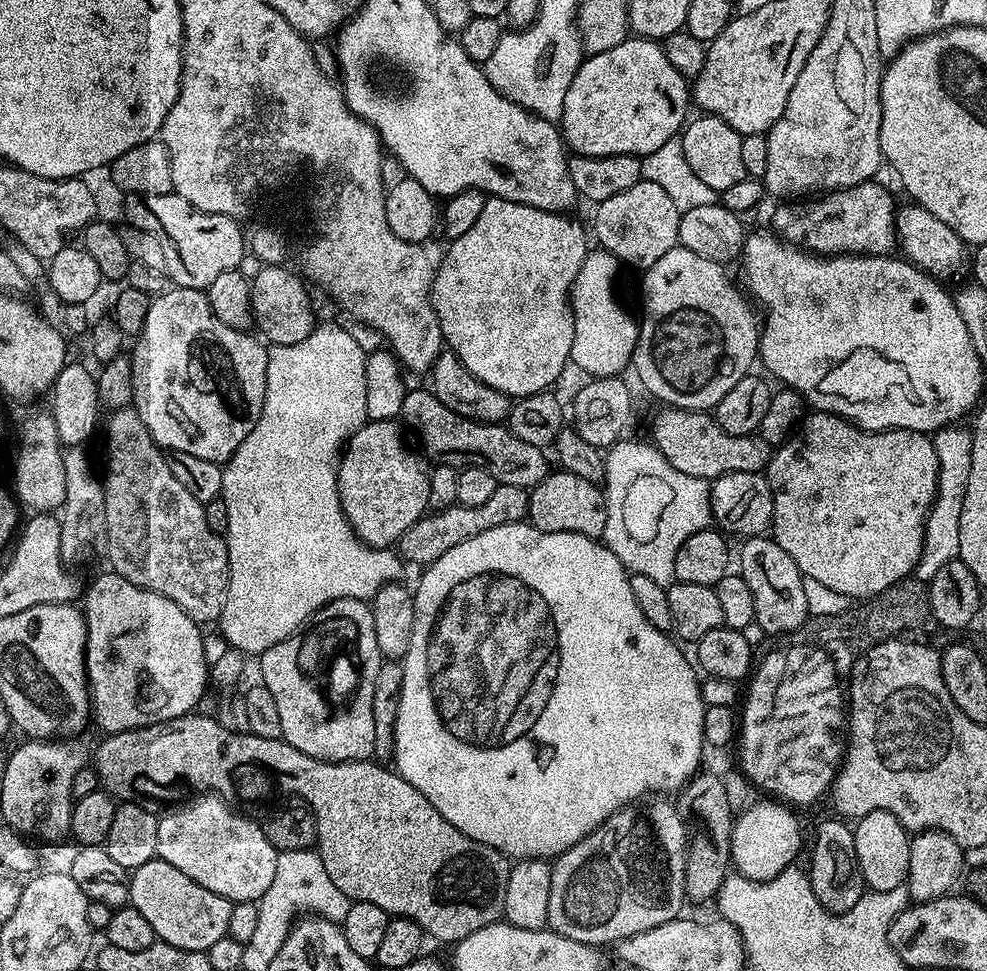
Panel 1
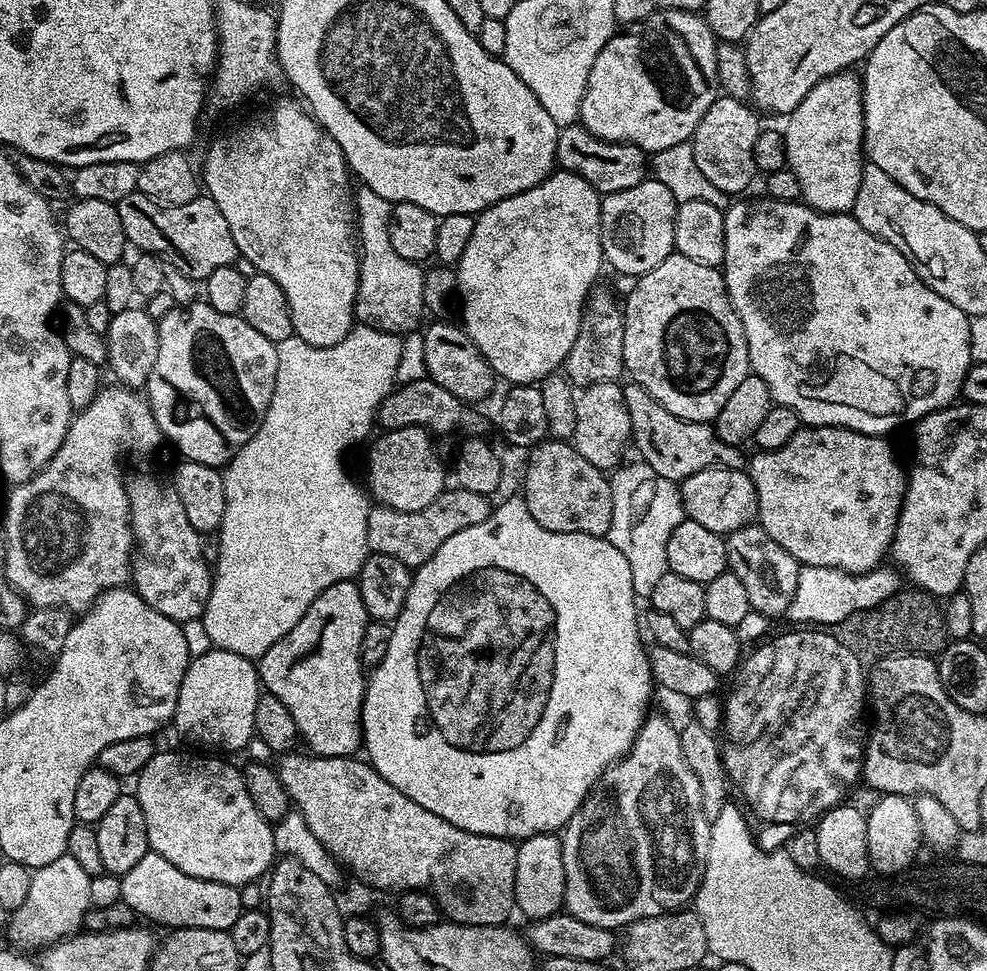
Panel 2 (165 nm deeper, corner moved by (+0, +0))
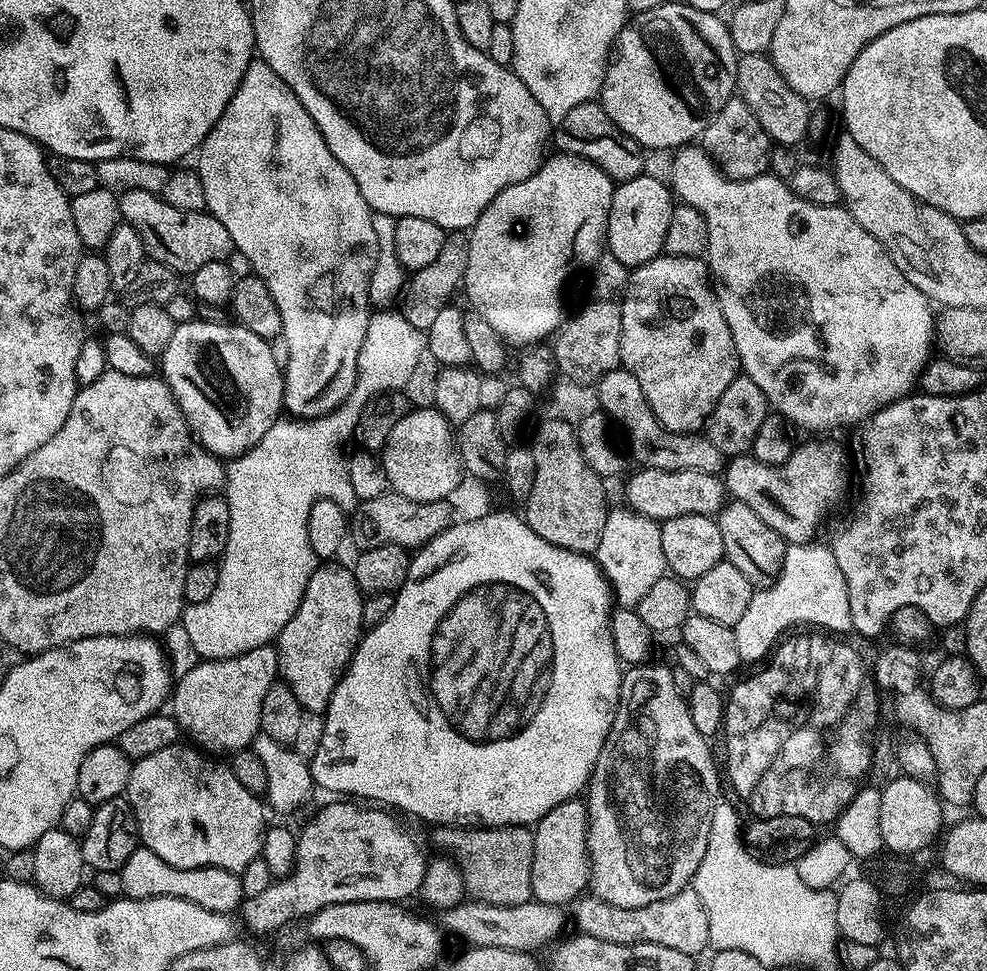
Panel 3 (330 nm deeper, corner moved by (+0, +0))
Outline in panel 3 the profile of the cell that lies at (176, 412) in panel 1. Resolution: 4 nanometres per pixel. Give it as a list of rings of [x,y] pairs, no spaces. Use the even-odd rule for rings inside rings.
[[[194,319],[176,326],[174,335],[170,337],[170,346],[166,346],[162,357],[162,363],[164,363],[162,379],[172,391],[172,396],[176,400],[176,405],[182,410],[184,421],[188,424],[189,430],[192,431],[197,442],[199,442],[211,456],[219,456],[221,458],[235,458],[240,456],[243,452],[253,448],[262,438],[262,434],[266,434],[266,430],[270,430],[270,426],[274,426],[277,420],[281,419],[282,409],[284,408],[284,374],[281,361],[280,364],[276,361],[276,356],[272,353],[272,347],[273,345],[269,343],[269,341],[258,338],[258,334],[254,334],[254,330],[246,330],[235,322],[215,324],[210,321]]]

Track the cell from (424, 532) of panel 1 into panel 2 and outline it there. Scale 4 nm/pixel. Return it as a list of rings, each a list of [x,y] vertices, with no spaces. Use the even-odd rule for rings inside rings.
[[[459,486],[449,487],[441,492],[438,498],[434,498],[434,502],[430,502],[430,506],[422,506],[422,510],[403,512],[375,505],[369,509],[367,516],[368,549],[371,553],[390,554],[390,558],[398,558],[398,562],[405,564],[409,570],[418,569],[427,560],[434,558],[442,542],[454,538],[458,530],[466,530],[466,526],[478,526],[478,522],[486,522],[493,507],[493,501],[489,497],[474,494],[474,490]]]

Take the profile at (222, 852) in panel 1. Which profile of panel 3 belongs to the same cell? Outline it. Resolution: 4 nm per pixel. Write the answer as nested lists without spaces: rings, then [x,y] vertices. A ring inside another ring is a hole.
[[[180,742],[171,744],[166,750],[157,750],[150,758],[133,763],[126,798],[136,815],[141,845],[154,850],[154,854],[158,854],[162,862],[170,862],[170,866],[221,868],[238,874],[250,866],[250,862],[261,859],[266,831],[265,805],[261,797],[250,794],[250,790],[234,778],[227,763],[219,764],[219,759],[195,747],[183,748],[182,745]]]

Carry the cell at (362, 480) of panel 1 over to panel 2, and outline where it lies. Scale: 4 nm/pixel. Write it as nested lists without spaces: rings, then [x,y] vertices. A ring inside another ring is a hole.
[[[394,428],[380,435],[384,436],[378,437],[368,452],[366,488],[371,499],[377,505],[403,512],[430,506],[446,488],[444,464],[432,445],[433,437],[423,428]]]

